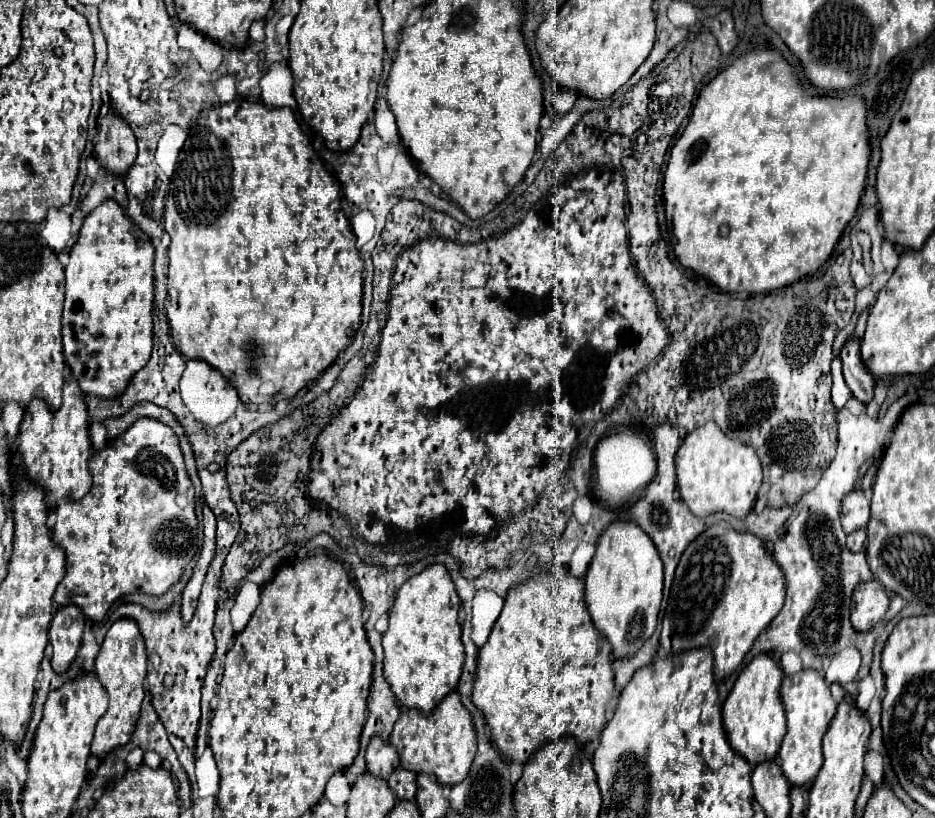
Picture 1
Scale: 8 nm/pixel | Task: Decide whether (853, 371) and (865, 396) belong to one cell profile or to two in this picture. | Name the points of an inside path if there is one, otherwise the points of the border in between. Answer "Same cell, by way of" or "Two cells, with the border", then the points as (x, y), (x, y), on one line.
Same cell, by way of (866, 384), (869, 395)

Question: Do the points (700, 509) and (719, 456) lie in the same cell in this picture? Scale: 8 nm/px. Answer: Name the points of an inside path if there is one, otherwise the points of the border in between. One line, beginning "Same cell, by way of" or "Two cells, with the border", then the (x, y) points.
Same cell, by way of (711, 483)

